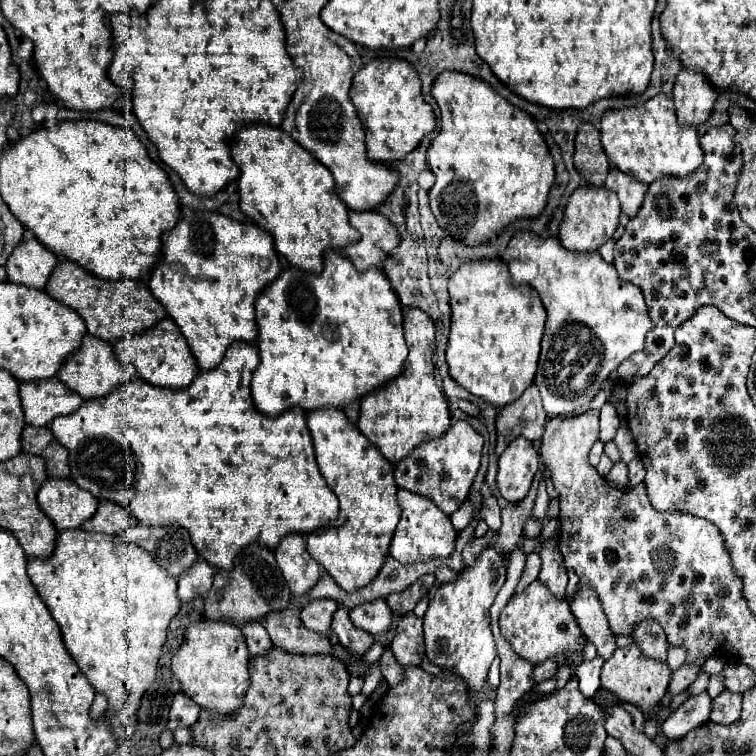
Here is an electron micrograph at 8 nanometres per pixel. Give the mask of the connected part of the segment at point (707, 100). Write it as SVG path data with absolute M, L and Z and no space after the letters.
M681 66L673 90L673 102L677 108L679 124L697 126L705 122L715 104L715 96L717 90L703 72L695 72Z

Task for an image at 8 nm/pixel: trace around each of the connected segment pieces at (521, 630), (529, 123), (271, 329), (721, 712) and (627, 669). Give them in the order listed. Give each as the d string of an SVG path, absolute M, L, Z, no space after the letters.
M539 580L531 582L523 594L515 594L507 602L499 616L499 626L503 636L511 642L513 650L531 664L551 660L555 658L555 654L565 654L573 662L573 666L581 664L585 640L583 634L579 632L579 624L575 616L571 616L569 604L565 600L555 598L549 592L549 588Z
M441 72L431 96L441 110L441 130L427 150L427 166L437 176L429 198L439 226L465 244L479 244L515 218L539 216L555 170L535 120L499 96L491 84L465 72Z
M335 250L325 252L323 256L323 272L313 274L313 272L303 272L295 266L287 266L285 270L281 270L281 274L257 296L255 300L255 318L257 318L257 350L259 350L259 368L253 372L251 378L251 398L255 408L259 408L259 412L267 414L267 416L277 416L279 412L283 412L283 408L291 408L291 406L299 406L303 410L315 410L321 406L337 406L337 408L345 408L349 402L369 394L371 390L379 388L381 384L385 384L387 380L395 378L401 370L403 370L403 362L407 358L407 344L403 338L403 306L399 304L385 272L381 268L369 268L365 272L357 272L355 266L351 264L351 260L347 260L345 256L337 254Z
M729 690L721 692L713 700L713 710L711 710L711 720L719 724L731 724L737 720L737 710L741 710L741 694L733 694Z
M629 644L627 648L617 648L613 656L605 660L605 666L601 672L601 686L617 694L619 700L631 702L639 706L645 714L649 714L655 708L655 704L667 694L671 676L673 676L673 670L667 666L667 662L647 658L643 656L637 644Z

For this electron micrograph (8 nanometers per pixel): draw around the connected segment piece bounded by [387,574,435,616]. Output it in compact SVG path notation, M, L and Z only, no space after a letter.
M427 574L423 578L419 578L415 584L411 584L409 588L405 588L403 592L393 592L387 596L387 604L389 608L395 612L395 614L407 614L407 612L413 612L415 604L419 602L419 598L429 592L429 588L433 586L435 582L435 576L433 574Z

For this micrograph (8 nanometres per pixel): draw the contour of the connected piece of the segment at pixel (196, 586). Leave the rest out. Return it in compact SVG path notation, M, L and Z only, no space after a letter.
M199 558L191 568L187 568L179 578L179 598L183 602L195 598L195 596L205 596L213 584L213 566L207 564L207 560Z

